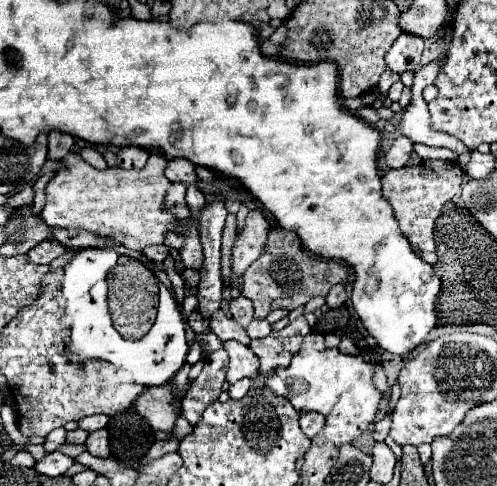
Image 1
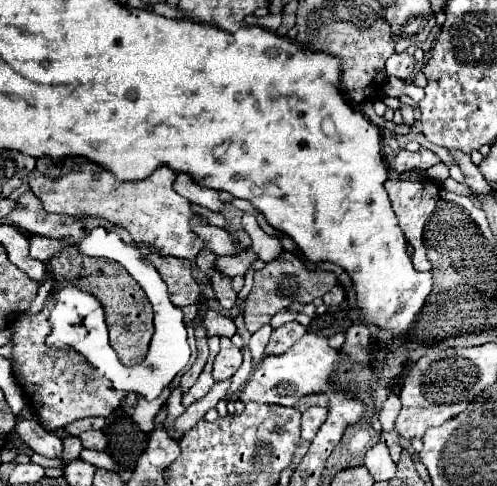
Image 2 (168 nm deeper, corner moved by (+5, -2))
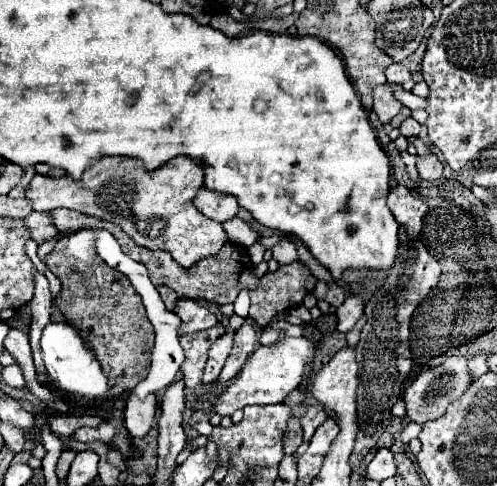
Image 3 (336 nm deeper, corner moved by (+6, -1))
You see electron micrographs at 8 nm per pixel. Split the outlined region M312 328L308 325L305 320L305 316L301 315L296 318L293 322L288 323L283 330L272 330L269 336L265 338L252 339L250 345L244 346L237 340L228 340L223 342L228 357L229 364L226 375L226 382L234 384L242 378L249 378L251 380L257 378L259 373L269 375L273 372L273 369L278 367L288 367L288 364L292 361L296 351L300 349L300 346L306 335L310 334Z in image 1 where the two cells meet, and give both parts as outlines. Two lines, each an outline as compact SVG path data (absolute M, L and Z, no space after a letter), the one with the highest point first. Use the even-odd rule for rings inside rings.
M301 315L288 323L283 330L272 330L265 338L252 339L248 348L259 360L259 373L269 375L273 369L288 367L296 351L300 349L304 337L310 334L311 330L305 316Z
M228 340L223 344L229 357L226 382L232 385L242 378L253 380L259 376L259 360L248 346L237 340Z

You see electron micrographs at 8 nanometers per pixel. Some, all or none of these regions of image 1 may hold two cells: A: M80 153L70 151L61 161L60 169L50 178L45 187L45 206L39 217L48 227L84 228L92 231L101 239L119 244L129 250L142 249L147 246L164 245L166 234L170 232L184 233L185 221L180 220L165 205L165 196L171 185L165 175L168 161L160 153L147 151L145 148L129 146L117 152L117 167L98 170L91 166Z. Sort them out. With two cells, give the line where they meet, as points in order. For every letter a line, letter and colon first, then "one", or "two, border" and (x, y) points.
A: two, border (152, 152), (141, 168), (117, 167)

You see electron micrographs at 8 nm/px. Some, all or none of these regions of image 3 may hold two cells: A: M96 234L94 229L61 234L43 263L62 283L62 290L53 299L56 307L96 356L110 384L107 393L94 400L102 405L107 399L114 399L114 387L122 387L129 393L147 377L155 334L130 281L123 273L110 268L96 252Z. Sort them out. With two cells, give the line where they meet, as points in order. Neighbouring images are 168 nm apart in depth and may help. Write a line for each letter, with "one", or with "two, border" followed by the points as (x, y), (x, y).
A: one

